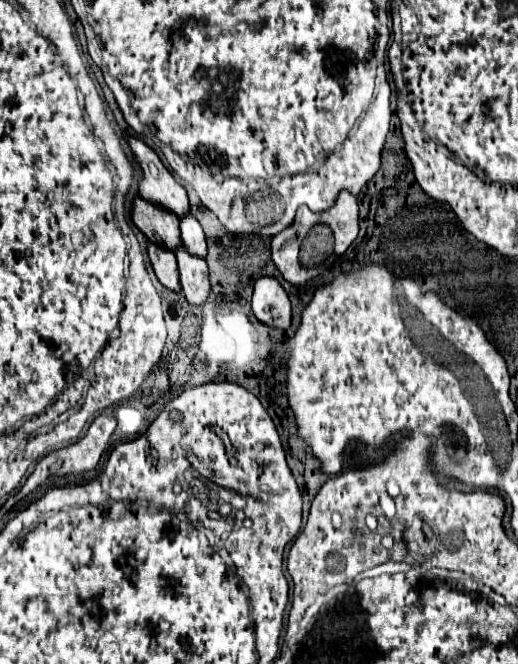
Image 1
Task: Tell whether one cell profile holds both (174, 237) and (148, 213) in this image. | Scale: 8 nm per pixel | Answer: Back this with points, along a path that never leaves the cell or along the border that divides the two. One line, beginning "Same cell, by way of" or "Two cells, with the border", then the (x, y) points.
Same cell, by way of (161, 225)

